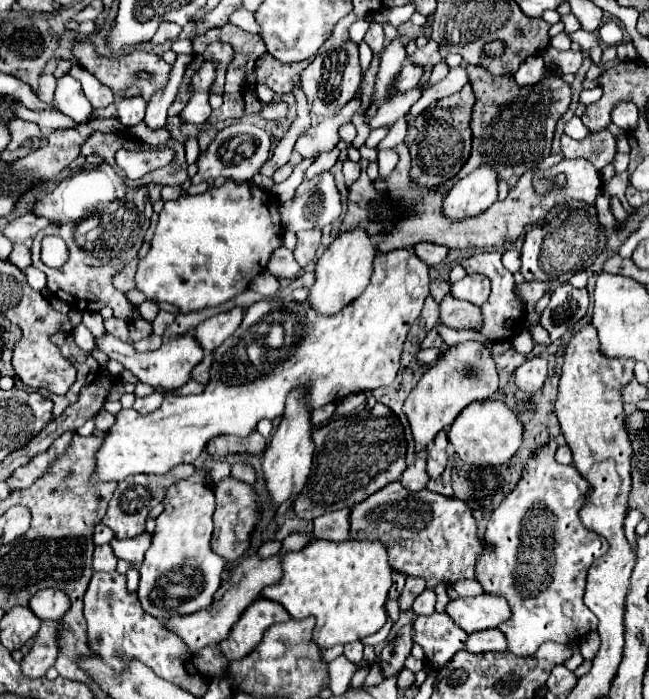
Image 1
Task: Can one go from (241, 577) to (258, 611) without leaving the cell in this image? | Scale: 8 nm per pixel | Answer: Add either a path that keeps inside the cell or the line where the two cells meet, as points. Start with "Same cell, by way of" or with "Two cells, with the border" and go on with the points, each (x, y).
Two cells, with the border (217, 646), (222, 639), (228, 636), (230, 629), (242, 616), (246, 607), (259, 598)

